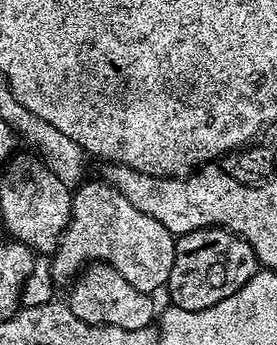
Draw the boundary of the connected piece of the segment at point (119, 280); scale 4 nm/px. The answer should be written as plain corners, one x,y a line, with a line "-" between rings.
92,263
87,266
71,282
72,290
68,293
66,304
78,319
82,319
91,325
109,325
110,327
122,327
123,329
146,329
153,324
157,316
158,308
152,302
149,294
143,293
128,283
114,267
103,263

